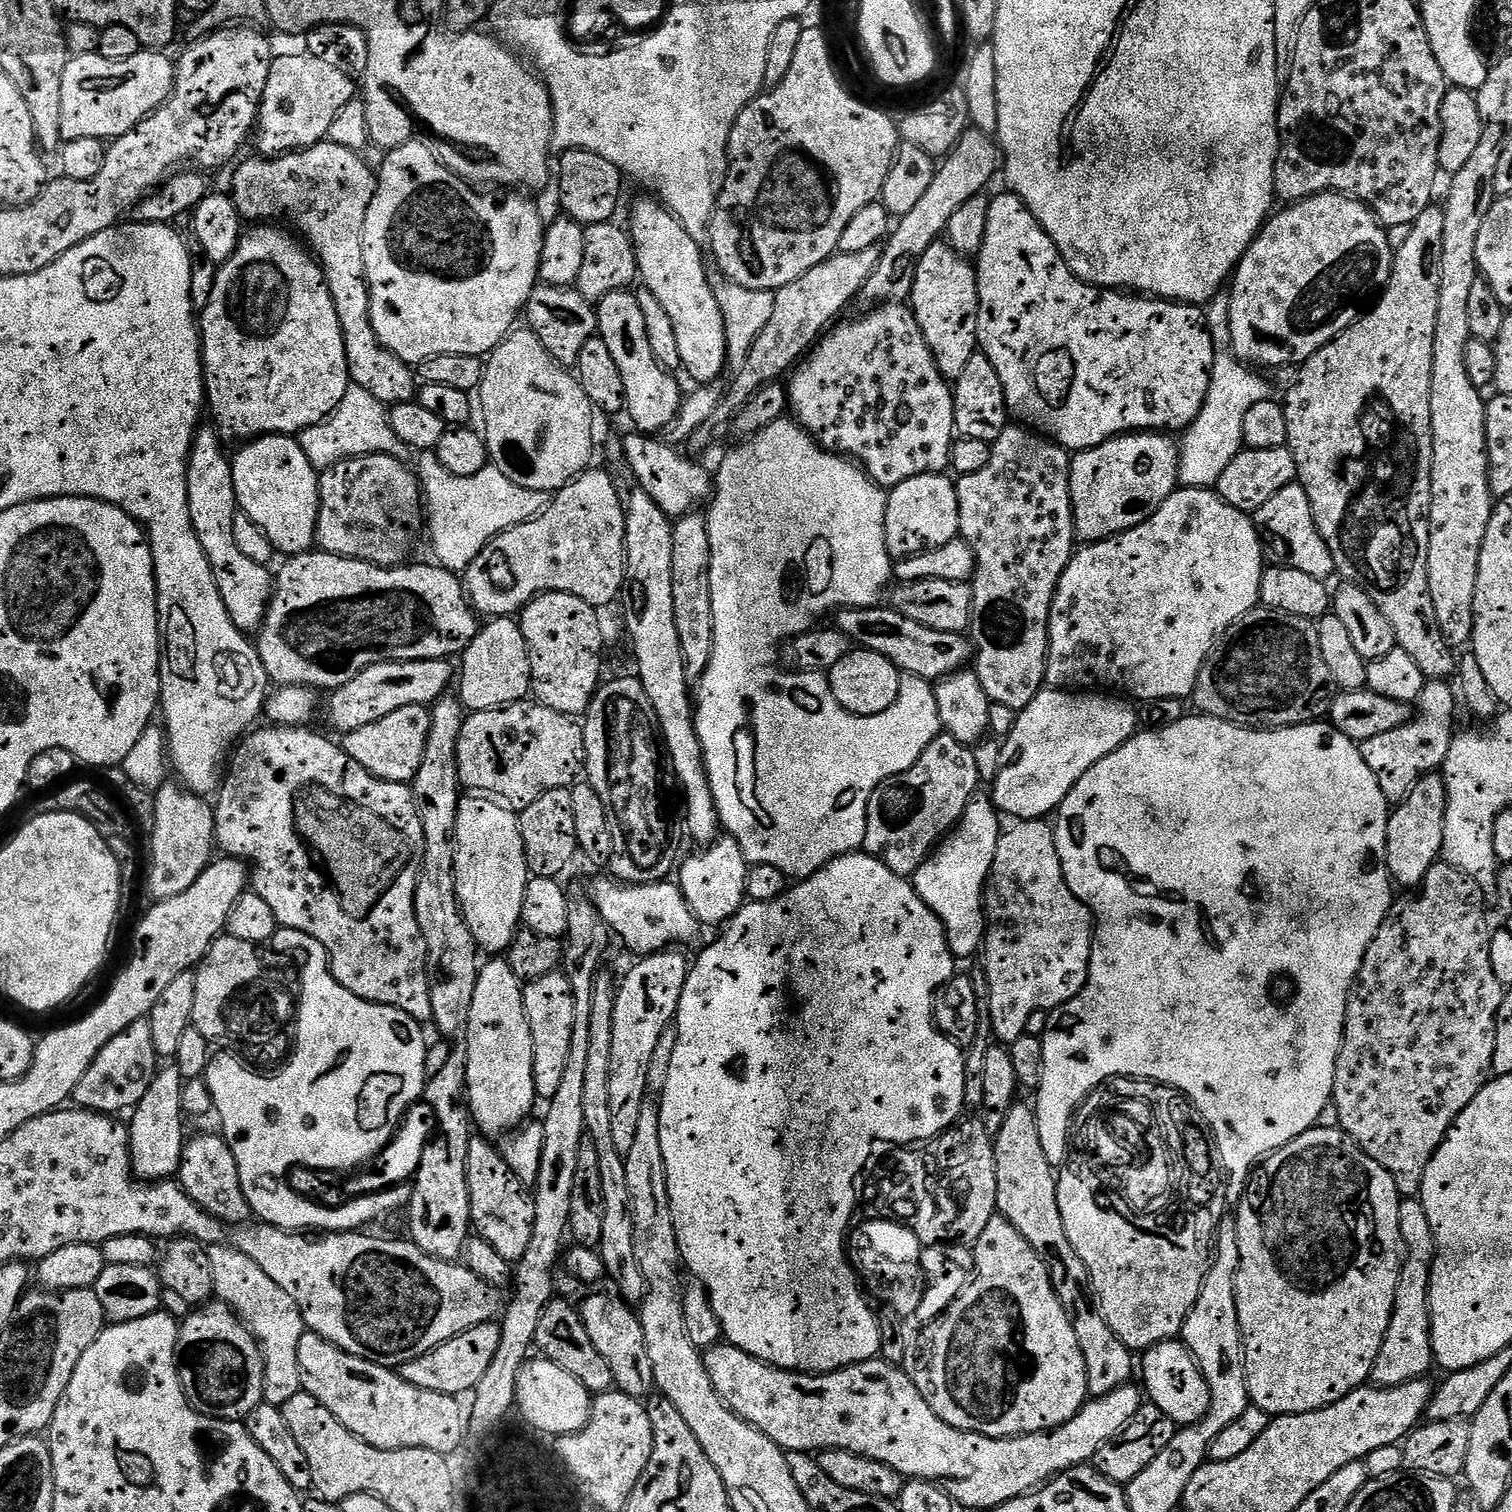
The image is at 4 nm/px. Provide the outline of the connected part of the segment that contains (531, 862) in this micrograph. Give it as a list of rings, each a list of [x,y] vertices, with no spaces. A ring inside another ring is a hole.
[[[559,788],[542,794],[538,802],[530,802],[530,806],[526,806],[526,810],[519,813],[518,819],[529,873],[542,878],[563,877],[568,863],[578,856],[574,834],[574,809],[569,789]]]

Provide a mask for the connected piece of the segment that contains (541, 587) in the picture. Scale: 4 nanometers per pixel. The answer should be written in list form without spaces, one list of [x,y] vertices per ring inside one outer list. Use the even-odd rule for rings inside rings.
[[[596,467],[581,472],[575,480],[555,493],[548,507],[535,518],[498,533],[480,551],[478,558],[470,562],[462,574],[462,583],[472,607],[481,617],[515,617],[543,592],[574,594],[597,610],[604,610],[607,604],[614,603],[616,595],[618,600],[624,586],[624,500],[611,474]]]

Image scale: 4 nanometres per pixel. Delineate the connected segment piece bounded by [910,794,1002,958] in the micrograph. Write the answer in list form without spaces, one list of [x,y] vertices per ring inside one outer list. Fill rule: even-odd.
[[[977,794],[966,806],[955,828],[936,845],[931,856],[910,878],[916,892],[942,922],[953,956],[963,958],[981,951],[984,942],[984,884],[998,850],[1001,813],[987,795]]]

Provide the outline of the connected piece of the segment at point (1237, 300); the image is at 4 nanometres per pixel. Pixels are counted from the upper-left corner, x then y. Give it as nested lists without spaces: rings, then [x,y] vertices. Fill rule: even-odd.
[[[1319,192],[1281,209],[1269,215],[1237,264],[1230,280],[1232,292],[1227,293],[1234,354],[1241,362],[1261,369],[1303,365],[1319,348],[1356,323],[1356,304],[1367,305],[1392,273],[1394,244],[1388,241],[1389,233],[1365,201],[1342,192]]]

